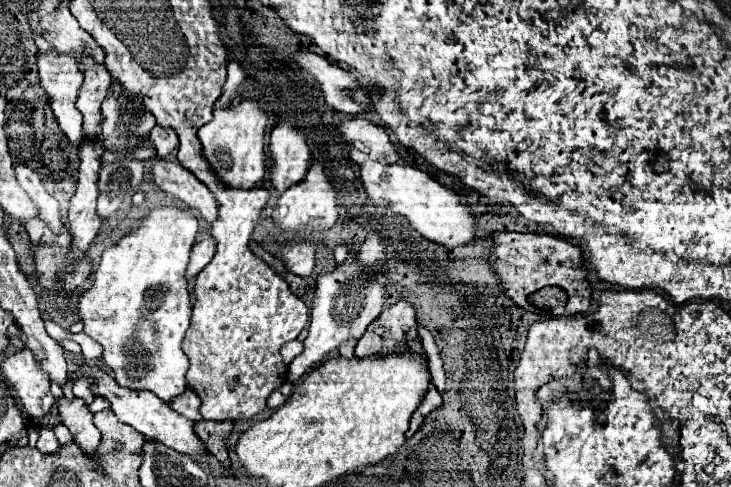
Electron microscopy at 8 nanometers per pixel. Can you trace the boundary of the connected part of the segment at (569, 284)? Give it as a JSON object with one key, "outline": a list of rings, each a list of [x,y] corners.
{"outline":[[[495,231],[487,237],[491,241],[489,265],[493,273],[499,277],[503,291],[515,301],[515,305],[529,309],[527,295],[543,289],[547,285],[557,285],[567,291],[569,301],[565,305],[563,315],[585,313],[591,305],[591,289],[587,283],[587,271],[581,265],[581,249],[571,245],[559,237],[545,233],[513,233],[513,231]]]}

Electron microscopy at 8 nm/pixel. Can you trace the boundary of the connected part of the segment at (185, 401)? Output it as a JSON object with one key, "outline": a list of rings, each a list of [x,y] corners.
{"outline":[[[185,389],[181,393],[181,397],[177,397],[175,401],[169,403],[179,415],[191,419],[191,421],[199,421],[201,415],[199,415],[199,405],[201,405],[201,399],[197,397],[197,393],[193,393],[191,389]]]}

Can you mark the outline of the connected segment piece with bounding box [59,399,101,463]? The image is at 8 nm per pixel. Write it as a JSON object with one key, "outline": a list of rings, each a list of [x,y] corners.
{"outline":[[[61,399],[59,415],[61,415],[63,425],[67,425],[67,429],[71,431],[73,441],[87,453],[87,457],[91,457],[91,461],[97,463],[95,449],[99,447],[101,433],[93,423],[93,415],[87,409],[87,405],[81,399],[75,399],[75,401]]]}

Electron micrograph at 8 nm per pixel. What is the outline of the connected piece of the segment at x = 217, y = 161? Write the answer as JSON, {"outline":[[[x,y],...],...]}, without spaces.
{"outline":[[[243,101],[237,107],[225,107],[213,111],[213,121],[199,129],[199,141],[203,147],[203,155],[211,165],[213,173],[221,179],[223,185],[233,189],[251,189],[257,181],[265,177],[265,151],[263,151],[263,135],[265,135],[267,115],[255,101]]]}

